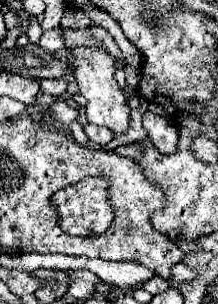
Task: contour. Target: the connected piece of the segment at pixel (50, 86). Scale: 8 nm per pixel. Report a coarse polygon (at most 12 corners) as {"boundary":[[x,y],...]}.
{"boundary":[[39,79],[41,93],[62,97],[67,91],[67,81]]}

